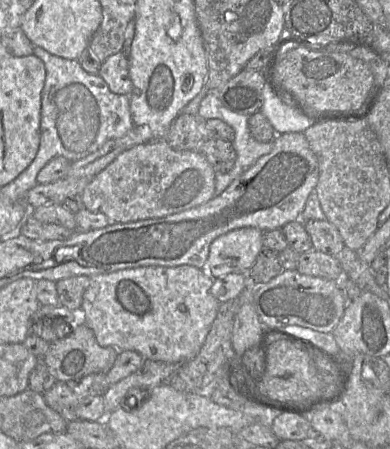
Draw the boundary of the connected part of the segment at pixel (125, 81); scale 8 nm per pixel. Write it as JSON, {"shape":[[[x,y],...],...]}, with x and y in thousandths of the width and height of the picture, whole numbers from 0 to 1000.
{"shape":[[[313,114],[285,122],[259,140],[254,169],[287,205],[318,209],[333,218],[341,187],[331,171],[328,131]]]}

